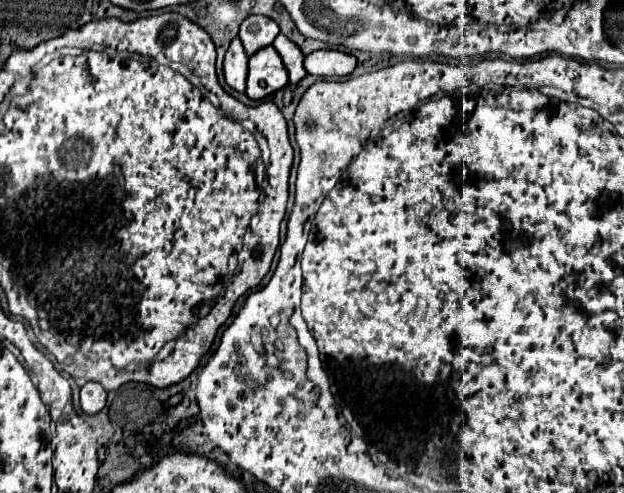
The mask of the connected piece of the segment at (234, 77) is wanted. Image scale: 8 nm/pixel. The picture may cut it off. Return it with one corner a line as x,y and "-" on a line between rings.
236,37
224,57
224,77
230,87
236,91
246,89
246,73
248,73
248,55
242,47
242,41

